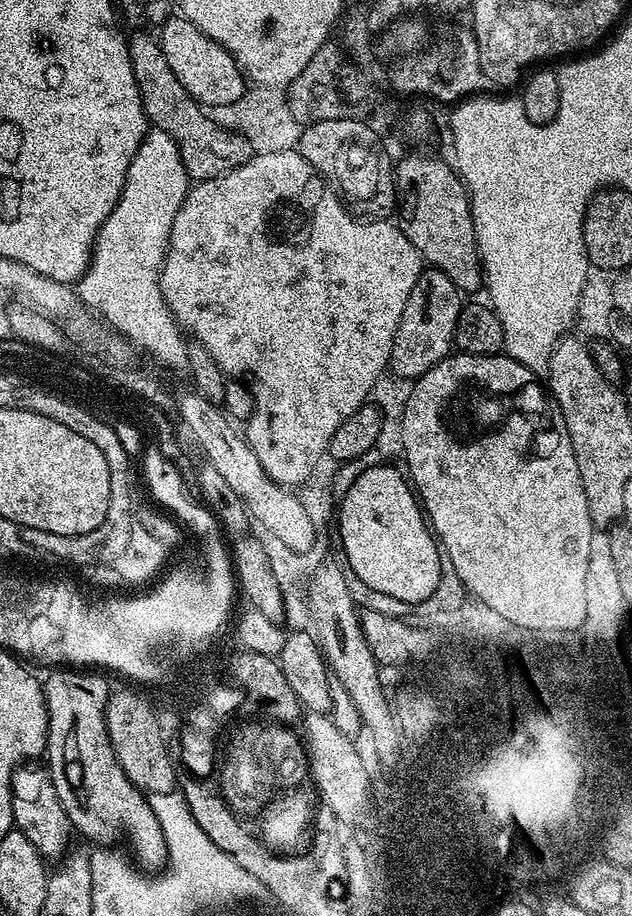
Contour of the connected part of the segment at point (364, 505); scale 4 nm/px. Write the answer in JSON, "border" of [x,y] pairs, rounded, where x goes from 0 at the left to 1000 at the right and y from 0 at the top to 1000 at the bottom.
{"border":[[[603,504],[593,511],[581,511],[576,516],[563,523],[560,531],[554,531],[554,535],[543,538],[541,545],[535,550],[535,572],[538,568],[538,590],[544,593],[544,603],[551,606],[547,612],[549,619],[557,620],[566,630],[573,631],[581,639],[589,640],[592,644],[601,644],[606,648],[614,648],[619,653],[634,654],[650,662],[660,662],[677,655],[690,646],[690,641],[696,638],[696,611],[699,616],[699,603],[693,597],[693,591],[680,575],[679,569],[674,567],[672,560],[668,558],[666,547],[661,545],[657,536],[649,532],[647,525],[642,523],[641,516],[633,515],[627,511],[612,511],[612,505]]]}

